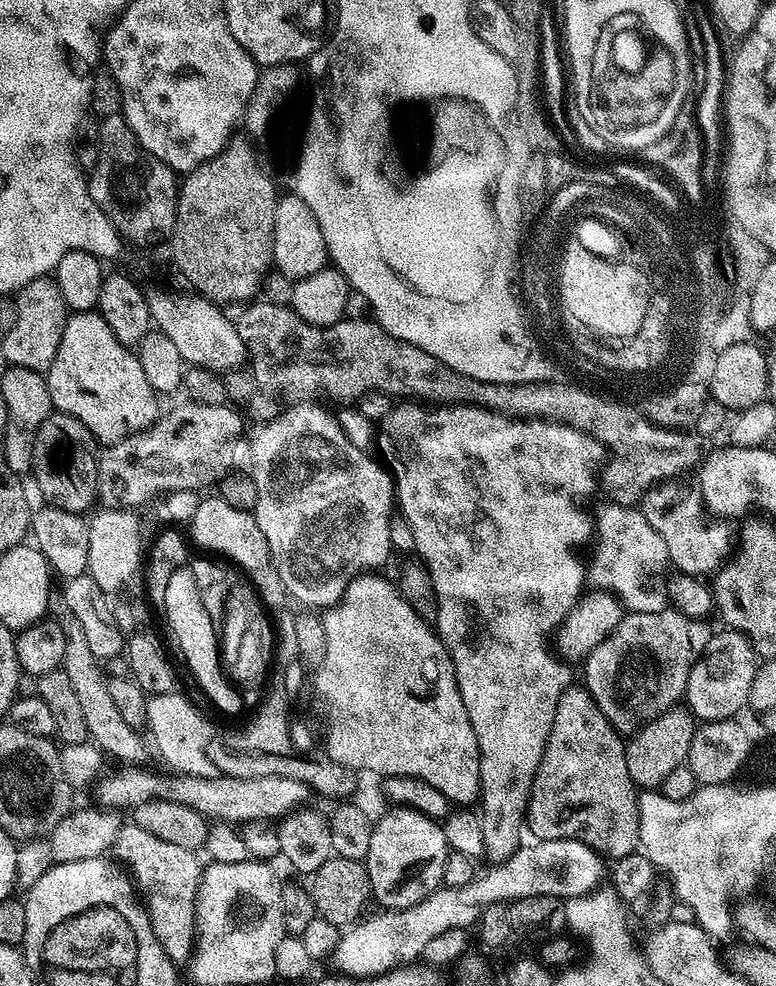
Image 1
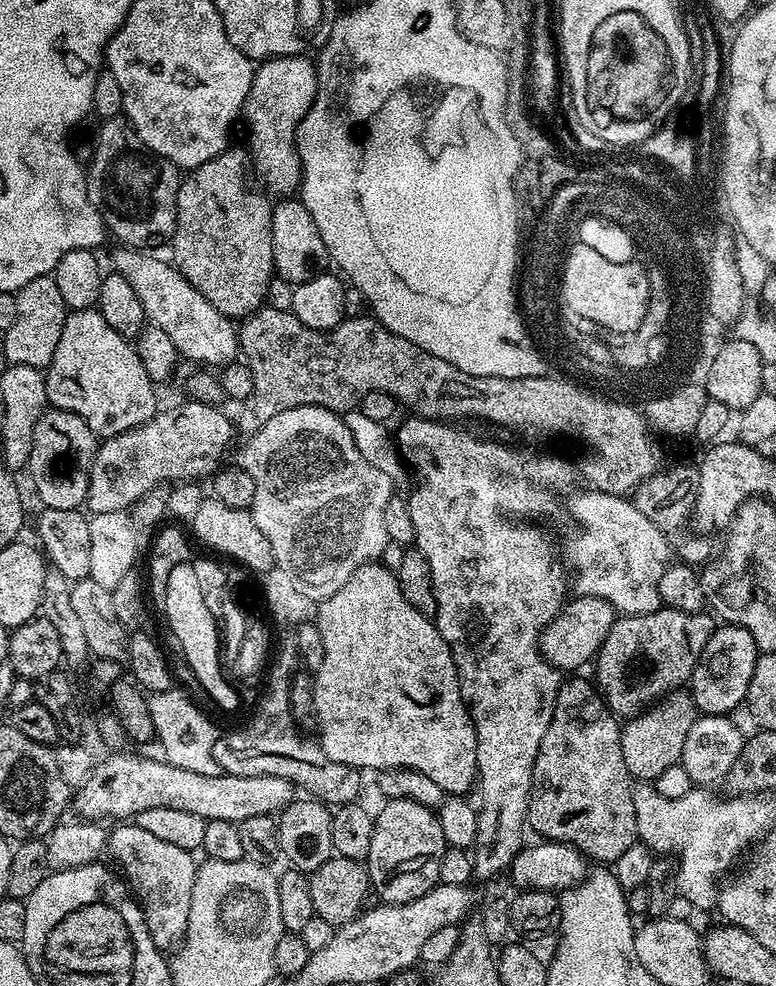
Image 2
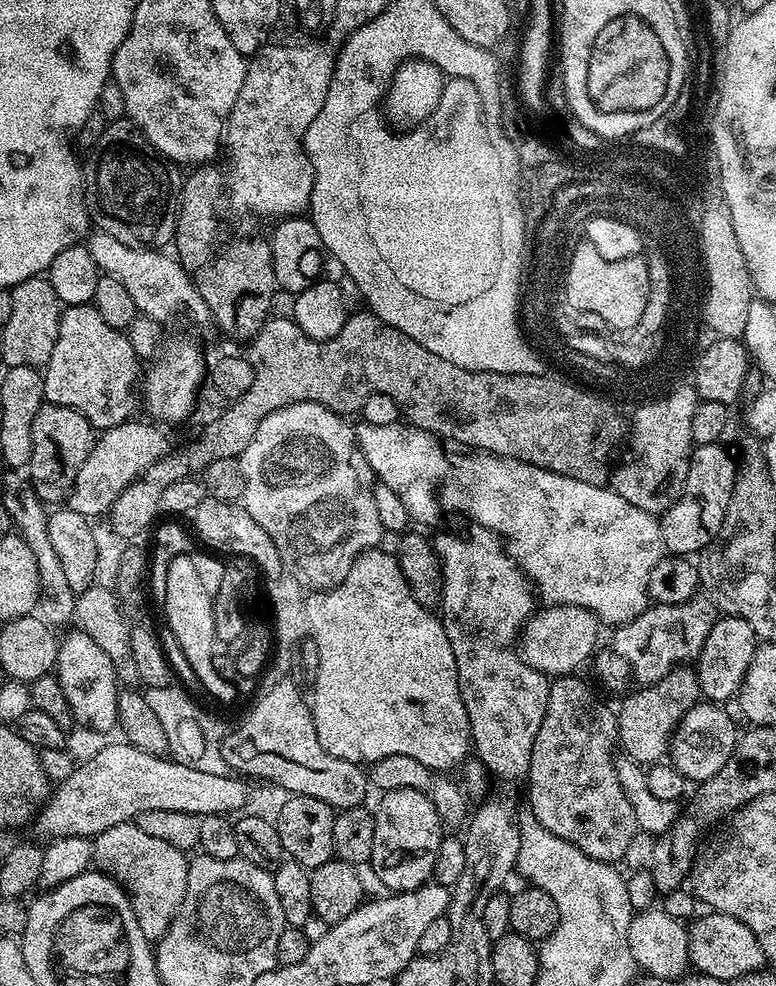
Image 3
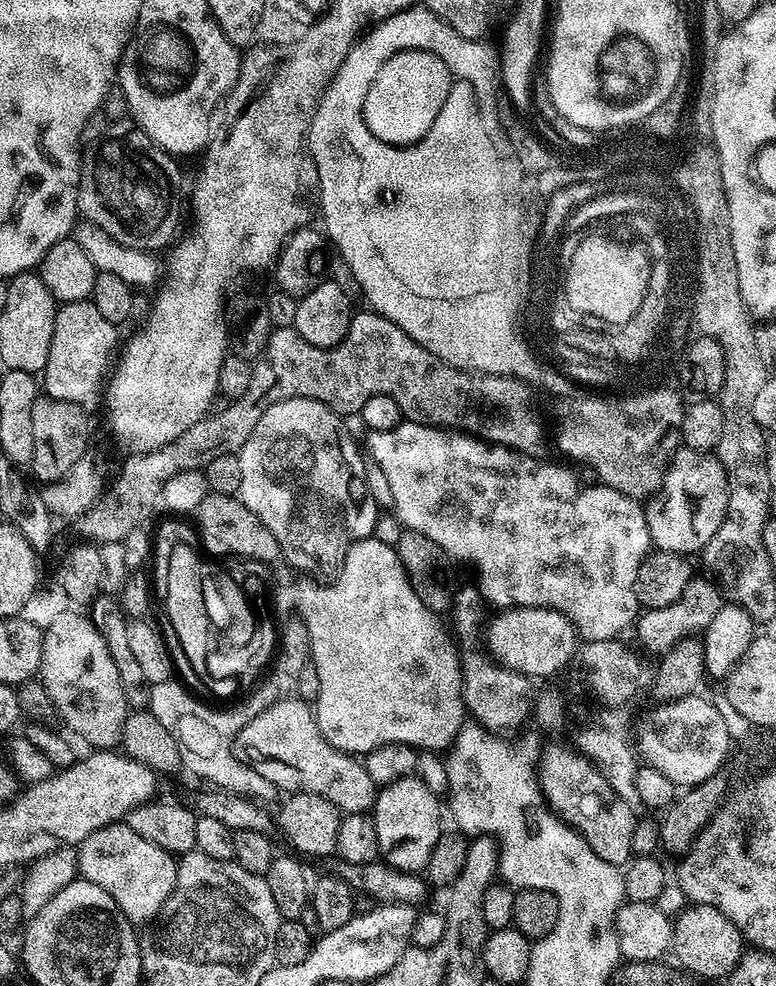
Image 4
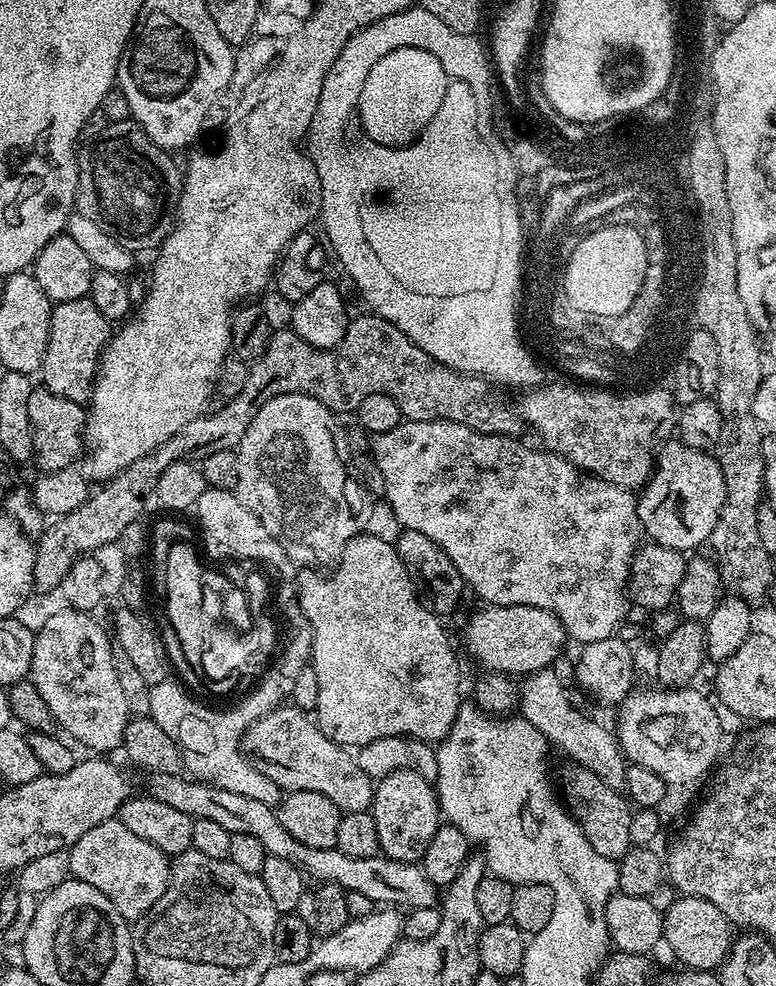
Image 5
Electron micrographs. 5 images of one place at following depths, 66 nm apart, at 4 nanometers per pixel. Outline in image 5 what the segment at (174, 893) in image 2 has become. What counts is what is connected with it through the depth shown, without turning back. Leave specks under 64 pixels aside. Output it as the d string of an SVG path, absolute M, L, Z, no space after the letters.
M113 818L94 826L94 830L86 830L78 842L67 849L68 870L75 879L86 882L86 886L94 886L101 894L106 894L114 905L114 910L122 914L122 918L135 922L148 912L166 894L168 880L172 877L170 857L158 846L150 846L143 838L138 838L118 818Z

